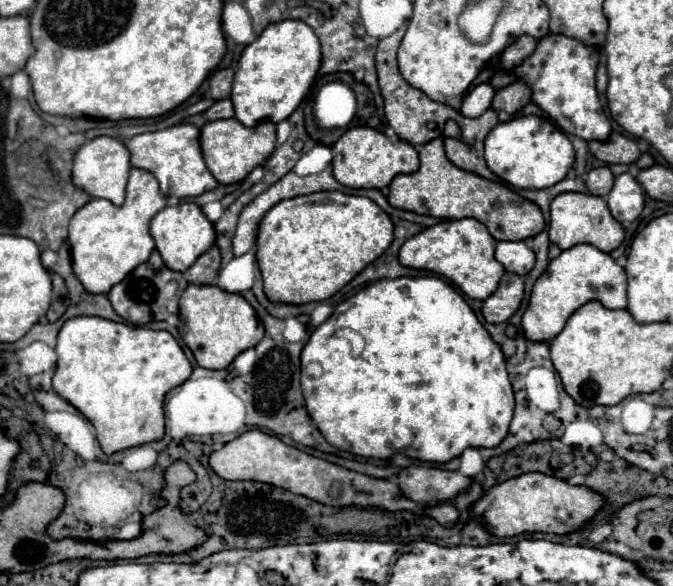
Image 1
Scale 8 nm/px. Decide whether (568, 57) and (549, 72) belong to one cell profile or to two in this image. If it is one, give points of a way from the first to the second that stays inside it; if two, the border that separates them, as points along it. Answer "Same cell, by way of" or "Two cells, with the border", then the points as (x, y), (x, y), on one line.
Same cell, by way of (557, 65)

